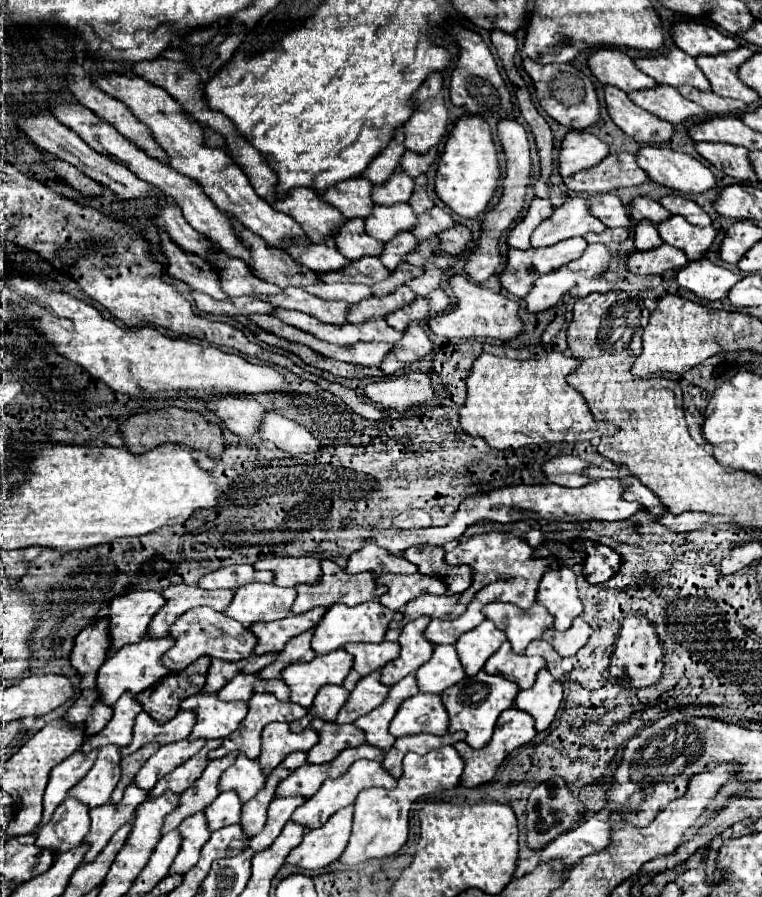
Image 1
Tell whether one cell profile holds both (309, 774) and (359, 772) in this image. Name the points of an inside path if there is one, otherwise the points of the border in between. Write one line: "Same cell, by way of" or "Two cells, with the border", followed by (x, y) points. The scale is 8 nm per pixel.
Two cells, with the border (305, 800), (313, 797), (326, 779), (339, 779), (360, 759), (381, 762)

